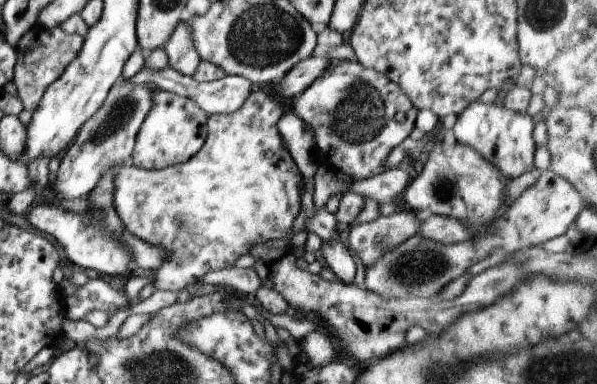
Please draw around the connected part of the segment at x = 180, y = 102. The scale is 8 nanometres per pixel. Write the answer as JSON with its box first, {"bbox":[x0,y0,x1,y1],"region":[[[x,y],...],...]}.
{"bbox":[132,91,208,169],"region":[[[155,91],[151,108],[136,134],[132,152],[135,166],[142,169],[164,169],[187,162],[205,144],[208,114],[190,98],[171,91]]]}

